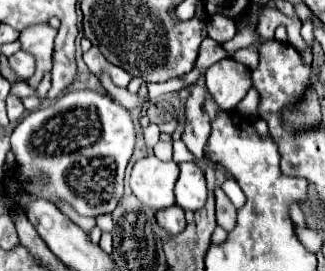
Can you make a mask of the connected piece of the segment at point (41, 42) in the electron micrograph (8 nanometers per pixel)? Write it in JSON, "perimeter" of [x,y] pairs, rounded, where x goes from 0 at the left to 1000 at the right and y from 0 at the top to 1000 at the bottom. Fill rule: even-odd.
{"perimeter":[[[151,85],[95,92],[65,114],[65,181],[95,196],[108,210],[108,269],[83,292],[89,321],[114,321],[145,262],[157,262],[157,196],[163,196],[163,144],[175,129],[175,107],[151,100]]]}

